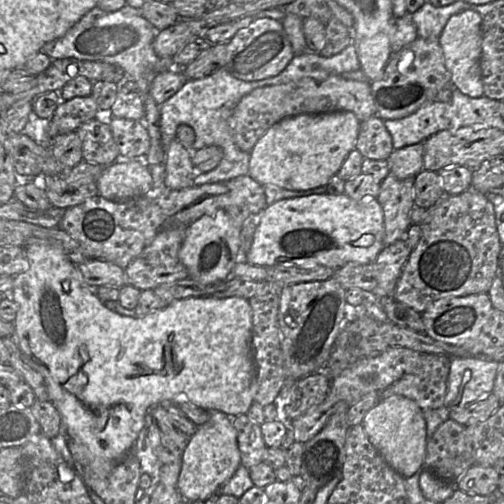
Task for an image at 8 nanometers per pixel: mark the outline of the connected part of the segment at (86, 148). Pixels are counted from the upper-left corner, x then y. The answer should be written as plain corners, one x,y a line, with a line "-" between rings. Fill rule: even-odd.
92,119
76,130
82,142
83,160
102,166
116,162
120,157
109,124

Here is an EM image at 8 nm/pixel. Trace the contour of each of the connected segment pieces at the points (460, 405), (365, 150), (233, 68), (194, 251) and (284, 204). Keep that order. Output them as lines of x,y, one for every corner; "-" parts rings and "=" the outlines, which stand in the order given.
451,357
446,410
460,410
490,394
499,362
473,357
=
378,115
360,122
355,149
368,159
386,160
390,157
394,150
392,137
=
253,18
251,23
239,29
226,43
228,61
225,68
233,77
243,81
258,81
278,75
294,57
289,39
284,31
282,22
272,18
=
218,209
213,214
205,214
186,229
185,237
179,250
179,259
188,272
188,277
209,285
226,280
237,262
241,245
241,228
235,225
225,209
=
325,193
284,198
268,205
262,211
245,262
265,268
275,265
319,264
339,269
350,262
372,264
385,247
383,238
383,210
377,198
373,196
366,195
354,200
345,193

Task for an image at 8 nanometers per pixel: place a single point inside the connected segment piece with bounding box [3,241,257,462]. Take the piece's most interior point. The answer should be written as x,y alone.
104,371

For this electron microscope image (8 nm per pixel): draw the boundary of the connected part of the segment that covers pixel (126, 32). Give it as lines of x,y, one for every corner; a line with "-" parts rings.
98,6
87,12
67,33
46,43
41,51
52,61
62,58
100,61
113,64
123,69
126,79
136,82
137,92
142,96
145,115
143,122
150,137
150,147
145,156
147,165
166,164
166,153
161,141
159,128
159,108
149,93
150,86
157,75
159,57
153,49
153,40
157,31
155,27
140,13
140,9
123,8
114,12
106,12

